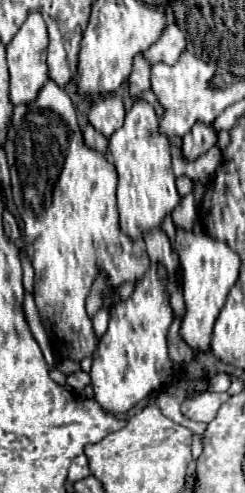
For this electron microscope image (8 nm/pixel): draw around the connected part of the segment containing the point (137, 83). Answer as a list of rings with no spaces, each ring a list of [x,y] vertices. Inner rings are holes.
[[[138,53],[134,57],[134,69],[130,73],[130,95],[132,99],[136,99],[144,89],[150,87],[150,63],[146,61],[146,57],[142,53]]]

